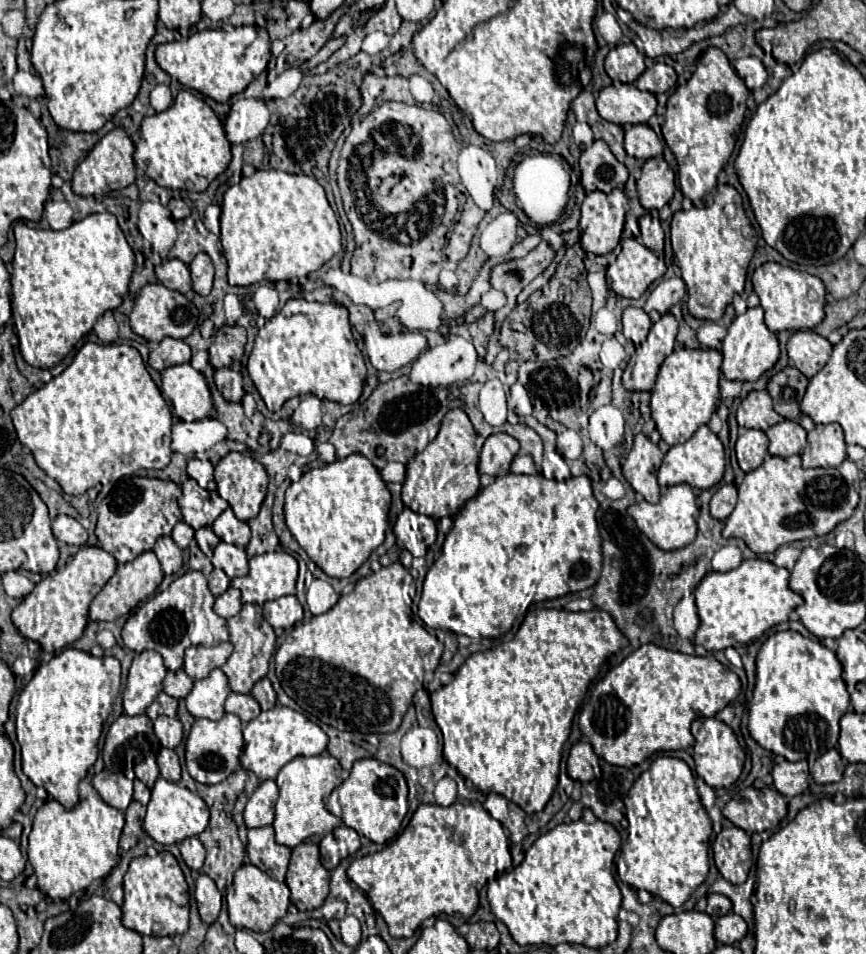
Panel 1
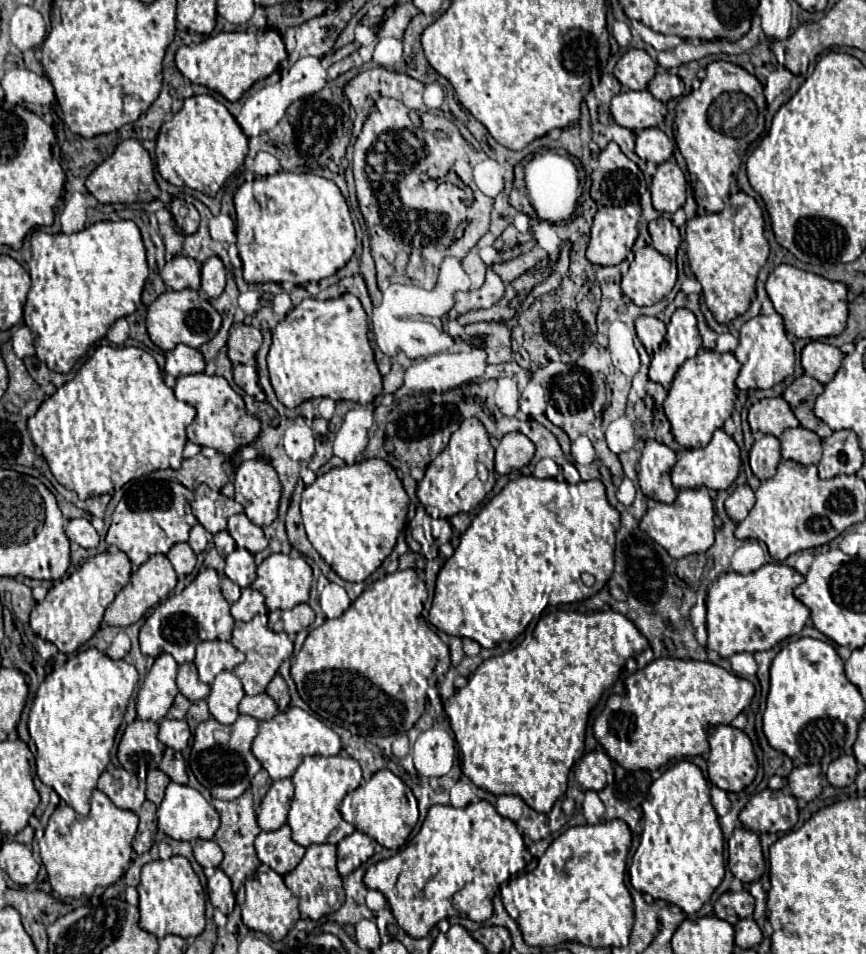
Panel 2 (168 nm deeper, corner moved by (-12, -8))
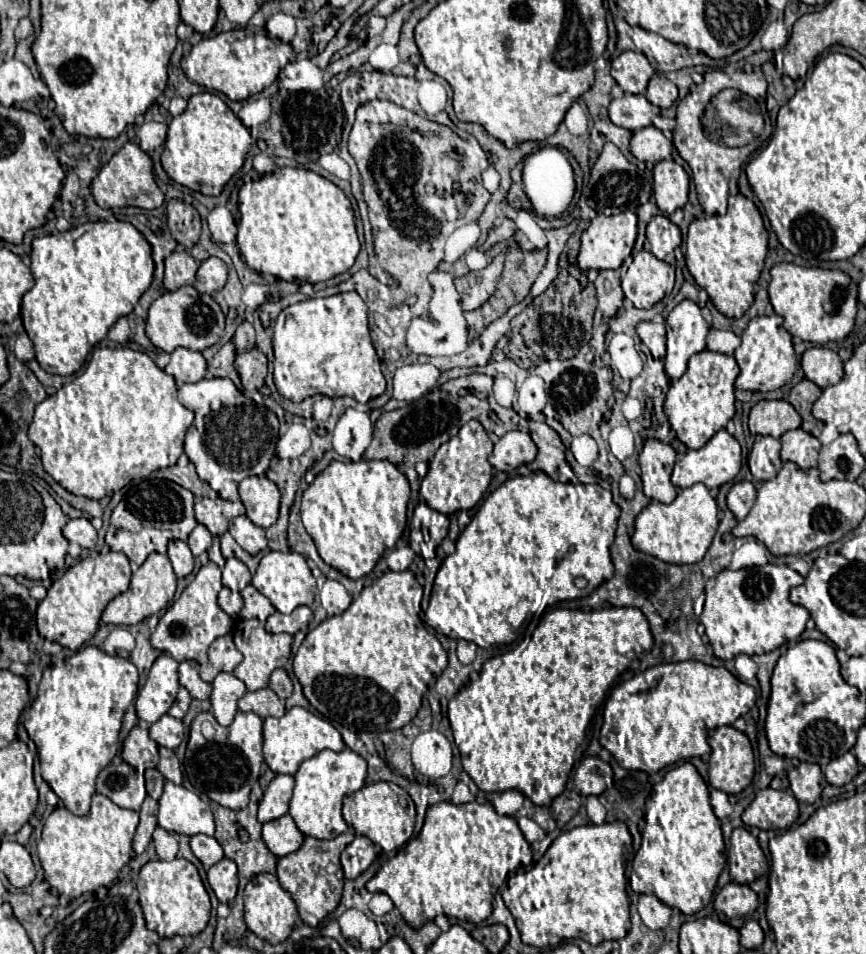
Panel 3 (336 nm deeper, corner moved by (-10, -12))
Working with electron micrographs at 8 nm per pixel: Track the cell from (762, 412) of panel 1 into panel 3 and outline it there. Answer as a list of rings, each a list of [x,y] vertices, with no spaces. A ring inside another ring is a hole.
[[[761,400],[751,408],[751,434],[781,438],[785,432],[801,426],[801,416],[787,400]]]

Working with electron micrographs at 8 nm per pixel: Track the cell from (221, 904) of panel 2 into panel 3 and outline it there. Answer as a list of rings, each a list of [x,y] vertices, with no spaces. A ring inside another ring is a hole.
[[[223,858],[207,870],[207,882],[219,902],[231,904],[237,894],[237,866]]]

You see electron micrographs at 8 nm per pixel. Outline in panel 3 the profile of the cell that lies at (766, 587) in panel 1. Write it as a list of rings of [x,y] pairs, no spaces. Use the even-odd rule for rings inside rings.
[[[785,564],[721,570],[715,578],[715,586],[707,590],[701,614],[713,654],[721,660],[731,660],[739,654],[765,654],[799,638],[809,620],[809,612],[789,600],[789,590],[799,584],[803,584],[803,578]]]

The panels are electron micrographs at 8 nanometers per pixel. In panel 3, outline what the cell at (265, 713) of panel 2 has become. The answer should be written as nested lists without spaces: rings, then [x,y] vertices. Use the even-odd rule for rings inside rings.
[[[269,688],[257,690],[257,692],[247,692],[241,700],[239,700],[239,710],[241,712],[253,712],[259,718],[281,718],[285,714],[285,702],[279,700]]]

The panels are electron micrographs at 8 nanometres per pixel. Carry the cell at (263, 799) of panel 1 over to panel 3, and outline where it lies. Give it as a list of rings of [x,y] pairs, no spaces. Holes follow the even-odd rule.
[[[277,774],[271,784],[267,786],[263,800],[259,802],[259,812],[257,818],[261,824],[269,820],[277,820],[289,812],[289,802],[291,802],[291,792],[293,792],[293,776]]]

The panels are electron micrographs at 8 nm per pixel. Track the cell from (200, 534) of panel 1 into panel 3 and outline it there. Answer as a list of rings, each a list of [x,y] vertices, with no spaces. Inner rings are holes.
[[[225,532],[225,534],[221,536],[221,552],[223,552],[225,558],[235,556],[235,558],[239,558],[239,560],[243,560],[243,562],[247,562],[247,558],[249,558],[249,554],[231,538],[229,532]]]

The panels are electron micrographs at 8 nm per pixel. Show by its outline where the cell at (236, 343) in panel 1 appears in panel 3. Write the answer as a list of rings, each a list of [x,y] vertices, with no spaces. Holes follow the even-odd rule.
[[[243,322],[237,326],[235,330],[235,336],[233,336],[233,344],[235,344],[235,350],[237,354],[241,352],[249,352],[255,348],[255,330],[249,322]]]

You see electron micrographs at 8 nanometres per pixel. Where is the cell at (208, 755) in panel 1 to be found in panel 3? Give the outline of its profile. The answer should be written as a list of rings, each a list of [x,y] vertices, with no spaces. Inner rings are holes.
[[[211,712],[197,714],[191,724],[191,738],[187,742],[187,754],[185,754],[185,772],[193,788],[201,794],[207,794],[213,802],[225,808],[231,810],[245,808],[249,802],[249,792],[253,784],[259,780],[259,768],[263,764],[261,728],[263,720],[253,712],[237,712],[231,726],[217,724]],[[205,720],[209,720],[217,730],[213,742],[205,740],[205,736],[201,734],[201,724]]]

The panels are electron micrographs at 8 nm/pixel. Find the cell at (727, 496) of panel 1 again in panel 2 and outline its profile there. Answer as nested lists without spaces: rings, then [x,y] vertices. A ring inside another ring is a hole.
[[[743,484],[743,486],[737,486],[731,492],[731,496],[725,500],[725,510],[731,516],[731,520],[741,522],[743,518],[747,518],[753,504],[755,504],[755,494],[747,484]]]

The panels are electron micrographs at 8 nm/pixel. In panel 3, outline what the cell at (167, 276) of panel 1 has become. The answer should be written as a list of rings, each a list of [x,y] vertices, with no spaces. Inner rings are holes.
[[[177,250],[173,252],[167,260],[165,260],[165,278],[163,278],[163,286],[169,292],[175,292],[181,286],[191,286],[195,284],[195,274],[197,274],[199,262],[187,254],[185,250]]]

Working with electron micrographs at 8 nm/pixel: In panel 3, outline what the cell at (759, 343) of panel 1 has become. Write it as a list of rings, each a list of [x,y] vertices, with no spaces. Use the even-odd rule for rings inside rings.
[[[781,316],[753,318],[745,328],[745,332],[741,334],[741,346],[735,350],[735,360],[741,368],[741,374],[735,380],[737,390],[769,392],[785,386],[797,370],[797,356],[793,350],[791,336],[783,328],[783,318]]]

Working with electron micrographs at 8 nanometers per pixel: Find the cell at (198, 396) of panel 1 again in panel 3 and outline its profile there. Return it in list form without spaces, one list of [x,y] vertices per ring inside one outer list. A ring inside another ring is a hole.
[[[229,378],[183,384],[179,386],[179,402],[195,412],[195,420],[185,436],[185,454],[195,464],[197,474],[223,500],[237,502],[237,484],[247,476],[265,474],[275,456],[279,430],[277,416],[245,398]]]

